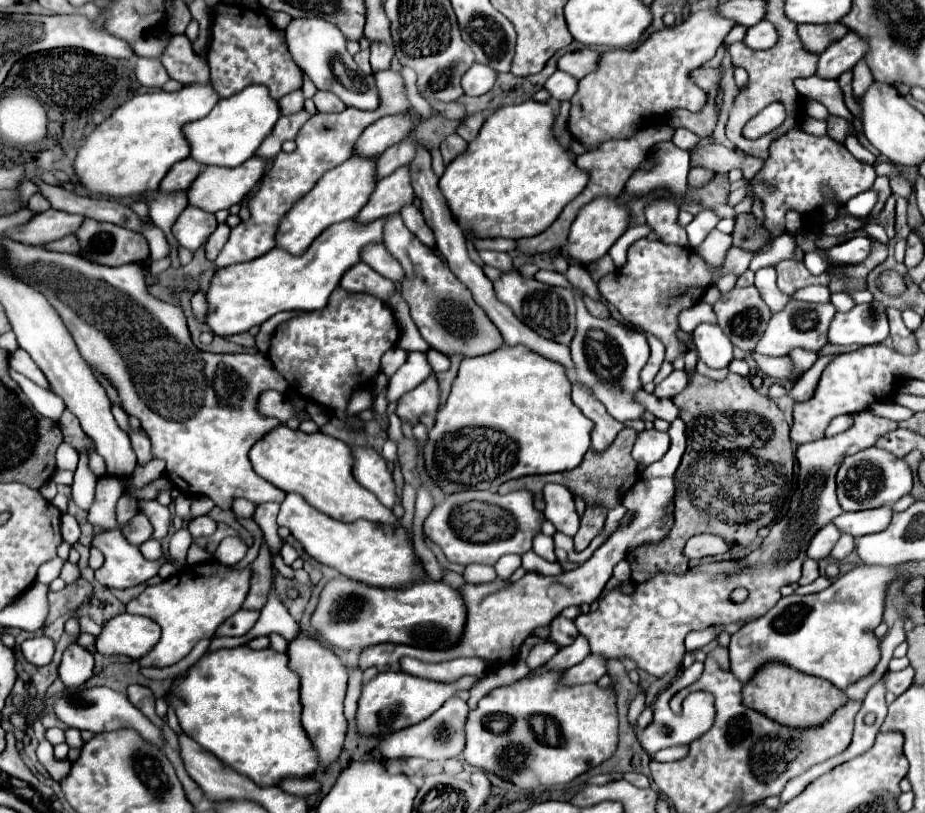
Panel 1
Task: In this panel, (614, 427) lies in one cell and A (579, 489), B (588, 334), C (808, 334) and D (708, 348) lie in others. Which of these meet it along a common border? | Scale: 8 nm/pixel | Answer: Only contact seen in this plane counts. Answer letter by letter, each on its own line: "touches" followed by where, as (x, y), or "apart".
A: touches (602, 450)
B: touches (598, 400)
C: apart
D: apart

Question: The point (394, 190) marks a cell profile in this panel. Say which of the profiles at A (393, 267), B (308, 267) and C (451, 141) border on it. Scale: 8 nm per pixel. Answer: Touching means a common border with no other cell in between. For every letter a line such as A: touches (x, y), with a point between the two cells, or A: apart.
A: apart
B: touches (369, 222)
C: apart

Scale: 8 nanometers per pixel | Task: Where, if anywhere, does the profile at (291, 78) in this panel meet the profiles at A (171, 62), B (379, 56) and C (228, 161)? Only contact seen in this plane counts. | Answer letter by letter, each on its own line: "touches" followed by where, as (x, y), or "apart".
A: touches (208, 67)
B: apart
C: touches (251, 85)

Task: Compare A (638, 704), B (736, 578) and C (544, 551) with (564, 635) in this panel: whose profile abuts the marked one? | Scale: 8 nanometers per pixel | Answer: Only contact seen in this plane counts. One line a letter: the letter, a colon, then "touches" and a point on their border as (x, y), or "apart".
A: apart
B: touches (576, 627)
C: apart

